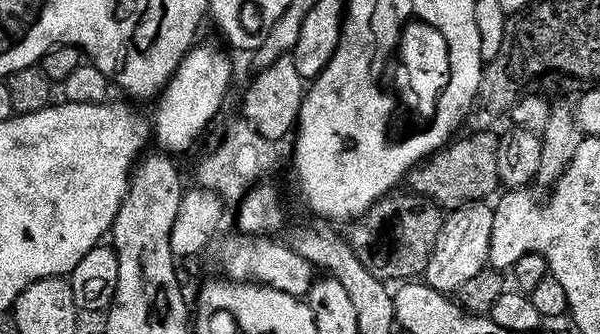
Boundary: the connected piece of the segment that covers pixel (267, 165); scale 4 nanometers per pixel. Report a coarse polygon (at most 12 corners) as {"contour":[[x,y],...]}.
{"contour":[[239,120],[195,170],[242,203],[279,166],[276,143]]}

